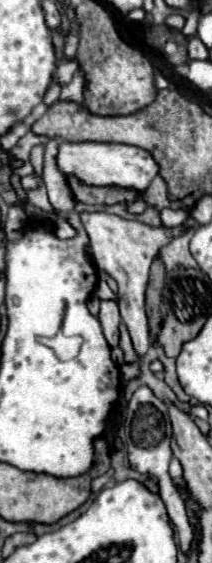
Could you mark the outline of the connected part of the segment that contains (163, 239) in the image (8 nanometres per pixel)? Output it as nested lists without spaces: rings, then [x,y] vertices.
[[[95,211],[95,213],[81,213],[79,215],[83,221],[83,227],[89,235],[89,243],[91,243],[91,255],[97,263],[97,269],[105,271],[109,277],[113,277],[119,285],[119,309],[121,309],[121,317],[129,329],[133,347],[137,351],[137,355],[143,355],[149,349],[149,327],[147,327],[147,315],[143,309],[145,303],[145,287],[147,287],[147,277],[149,277],[149,267],[155,259],[155,255],[159,253],[159,249],[173,237],[179,235],[185,227],[193,225],[195,221],[189,219],[187,223],[183,223],[181,227],[175,229],[167,229],[167,227],[149,227],[141,221],[131,221],[131,219],[123,219],[105,211]]]

